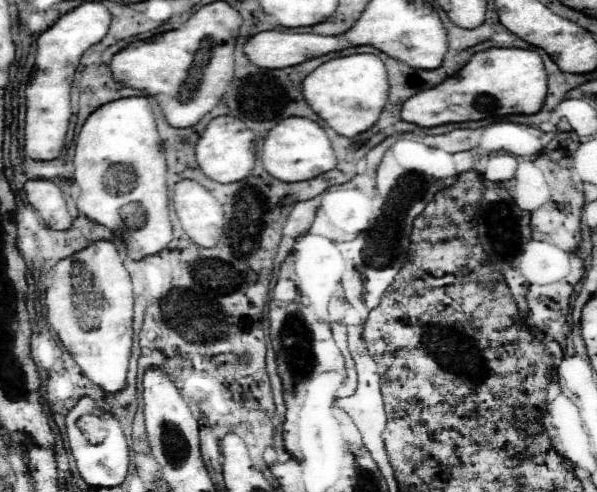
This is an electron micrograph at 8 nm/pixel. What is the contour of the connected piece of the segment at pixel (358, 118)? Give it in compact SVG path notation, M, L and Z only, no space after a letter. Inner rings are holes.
M377 55L337 57L317 67L313 73L309 73L309 77L305 77L303 95L311 109L331 129L335 129L343 137L355 137L375 125L387 103L389 97L387 71Z

